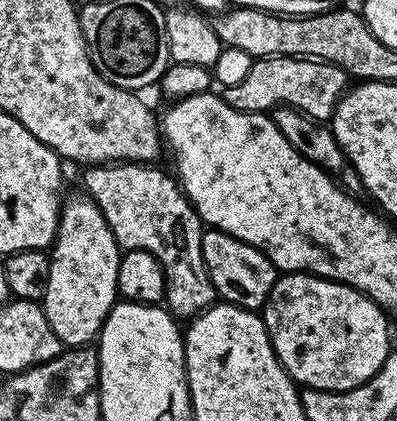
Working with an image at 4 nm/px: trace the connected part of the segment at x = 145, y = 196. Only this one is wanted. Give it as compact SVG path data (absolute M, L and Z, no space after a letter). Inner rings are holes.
M121 161L107 165L89 165L83 170L83 192L91 197L102 211L116 244L121 250L150 251L164 272L166 287L164 301L166 308L177 319L191 319L217 304L218 294L210 275L206 271L206 263L202 259L202 235L205 226L196 213L196 208L188 201L180 187L180 182L171 172L163 173L152 163L139 161Z

